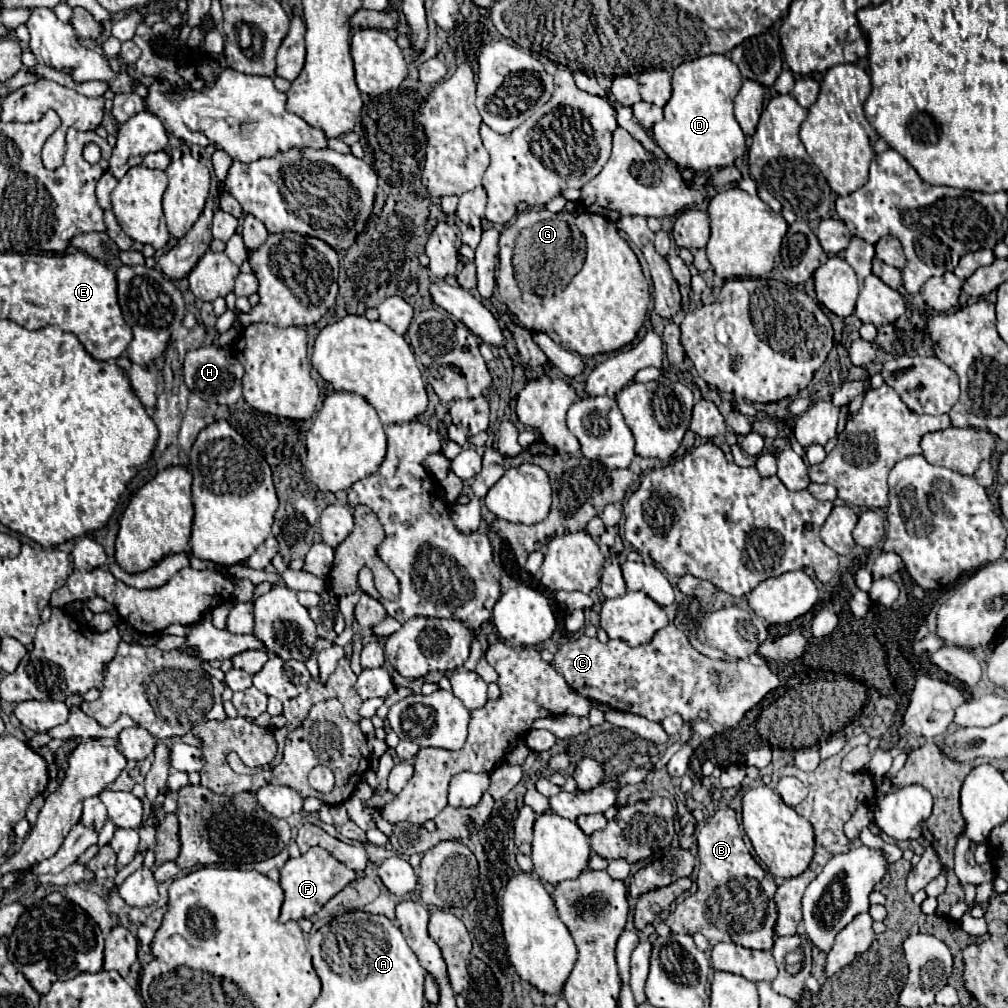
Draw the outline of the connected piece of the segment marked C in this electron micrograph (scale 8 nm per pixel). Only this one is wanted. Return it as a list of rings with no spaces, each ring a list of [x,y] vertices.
[[[674,624],[662,628],[650,644],[638,648],[630,648],[622,640],[602,644],[580,636],[558,648],[552,666],[588,700],[604,702],[614,710],[634,712],[654,722],[662,722],[672,714],[694,720],[700,710],[708,710],[714,722],[734,728],[750,708],[778,686],[778,676],[768,666],[752,666],[742,660],[724,662],[700,654]]]

